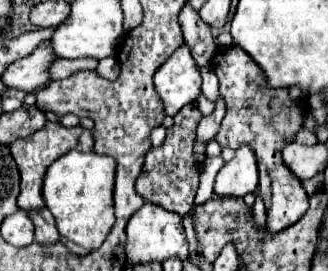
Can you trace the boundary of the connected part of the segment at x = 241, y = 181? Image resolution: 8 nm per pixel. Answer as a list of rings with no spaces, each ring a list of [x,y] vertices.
[[[248,146],[238,148],[234,160],[230,160],[216,176],[214,194],[244,198],[258,188],[258,168],[256,158]]]

